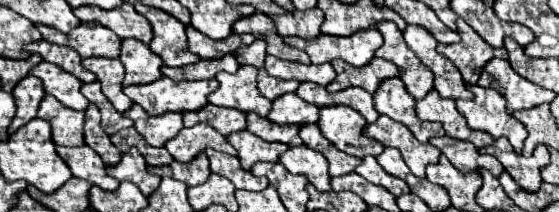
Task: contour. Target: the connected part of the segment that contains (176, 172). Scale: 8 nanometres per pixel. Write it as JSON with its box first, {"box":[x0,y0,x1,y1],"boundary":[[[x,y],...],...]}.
{"box":[148,154,210,186],"boundary":[[[198,154],[192,162],[188,164],[180,164],[180,162],[172,162],[170,166],[148,166],[148,170],[156,176],[170,176],[174,180],[184,182],[186,186],[196,186],[196,184],[204,184],[206,178],[210,176],[210,166],[208,166],[208,158],[206,154]]]}

